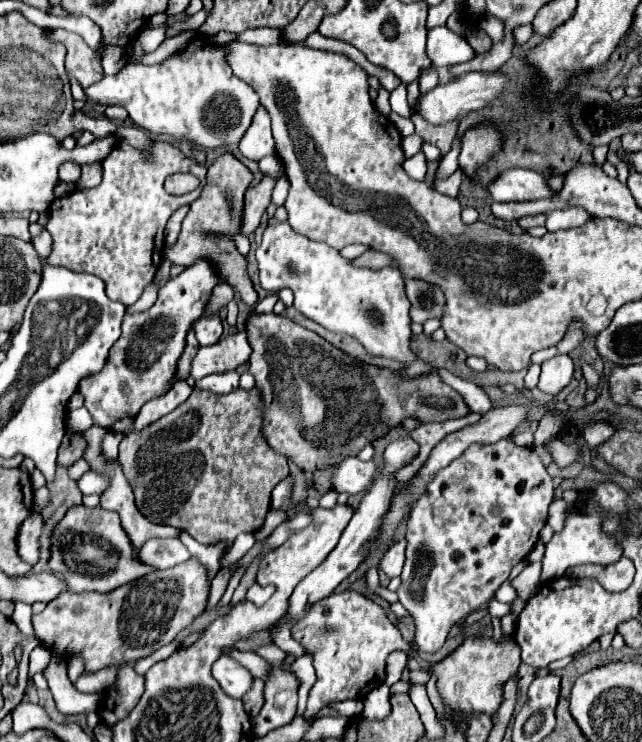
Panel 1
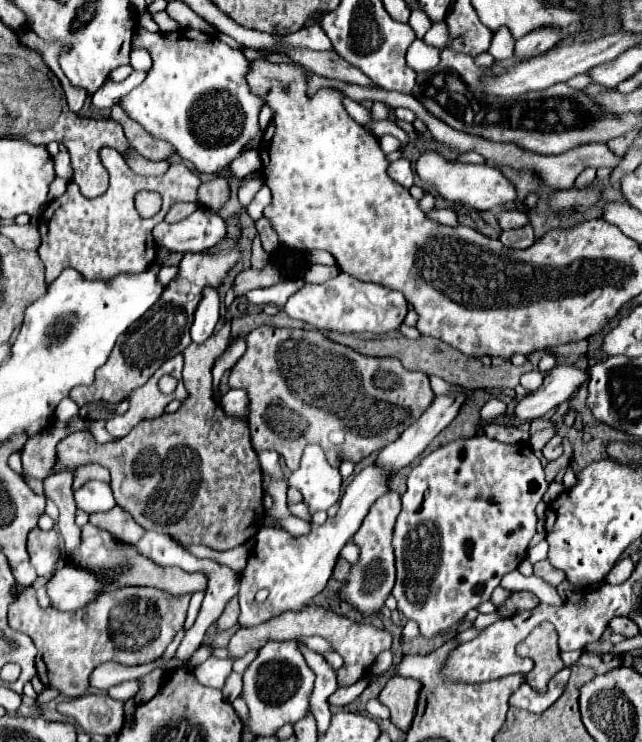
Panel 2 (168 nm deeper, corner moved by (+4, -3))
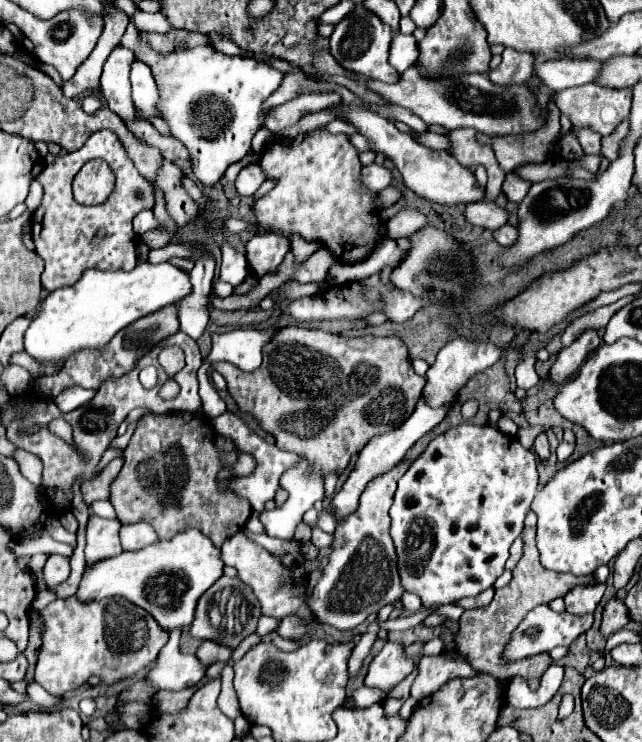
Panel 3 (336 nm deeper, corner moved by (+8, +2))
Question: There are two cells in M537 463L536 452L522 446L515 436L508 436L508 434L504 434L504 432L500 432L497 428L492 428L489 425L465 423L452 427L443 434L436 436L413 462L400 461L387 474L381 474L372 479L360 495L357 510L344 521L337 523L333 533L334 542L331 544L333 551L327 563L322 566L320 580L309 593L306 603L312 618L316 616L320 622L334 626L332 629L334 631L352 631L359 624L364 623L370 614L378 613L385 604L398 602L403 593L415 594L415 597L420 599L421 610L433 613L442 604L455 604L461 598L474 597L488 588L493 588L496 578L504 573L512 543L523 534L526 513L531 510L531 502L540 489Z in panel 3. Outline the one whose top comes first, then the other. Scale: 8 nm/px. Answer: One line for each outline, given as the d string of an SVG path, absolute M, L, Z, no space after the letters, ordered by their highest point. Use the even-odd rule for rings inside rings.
M470 423L452 427L443 434L436 436L434 440L428 443L427 448L419 453L416 460L411 462L410 467L397 483L392 507L389 510L391 519L389 534L395 547L401 589L403 589L403 593L415 594L415 597L420 599L421 610L433 613L442 604L455 604L461 598L474 597L488 588L493 588L496 578L504 573L512 543L523 534L526 513L531 510L531 502L540 489L537 463L536 452L522 446L515 436L508 436L508 434L504 434L504 432L500 432L497 428L492 428L489 425L472 425Z
M400 461L387 474L381 474L366 485L364 492L360 495L359 505L354 513L350 514L344 521L337 523L334 531L334 542L331 544L332 553L321 568L320 580L309 593L306 606L311 612L312 618L316 616L320 622L326 622L334 626L334 631L352 631L359 624L364 623L370 614L378 613L385 604L398 602L403 594L400 585L400 575L397 568L397 557L392 537L389 534L391 519L389 515L392 507L397 483L405 471L410 467L410 461Z

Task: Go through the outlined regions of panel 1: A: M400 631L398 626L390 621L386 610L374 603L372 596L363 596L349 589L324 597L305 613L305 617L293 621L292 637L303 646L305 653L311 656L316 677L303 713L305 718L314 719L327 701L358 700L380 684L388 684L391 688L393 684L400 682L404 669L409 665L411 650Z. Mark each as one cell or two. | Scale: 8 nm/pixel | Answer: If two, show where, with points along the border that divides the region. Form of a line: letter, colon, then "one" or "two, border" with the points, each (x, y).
A: two, border (408, 653), (397, 649), (386, 659), (384, 682)

